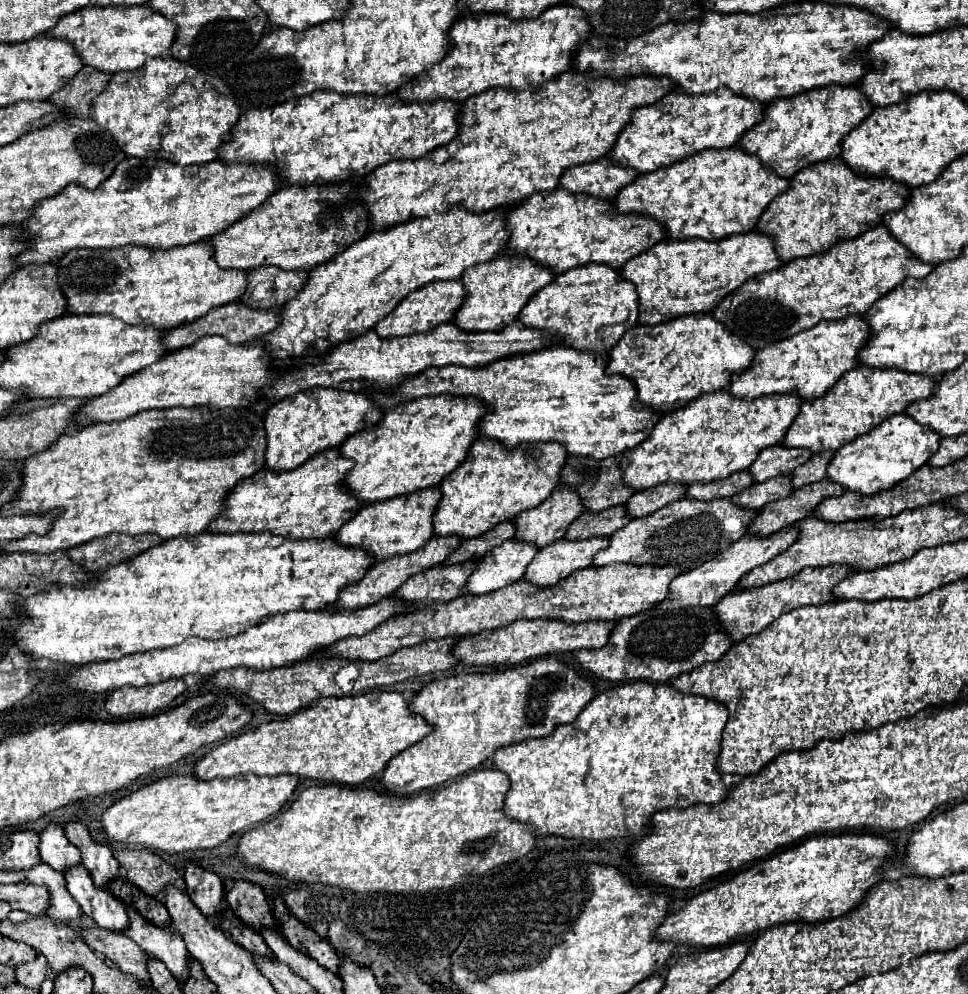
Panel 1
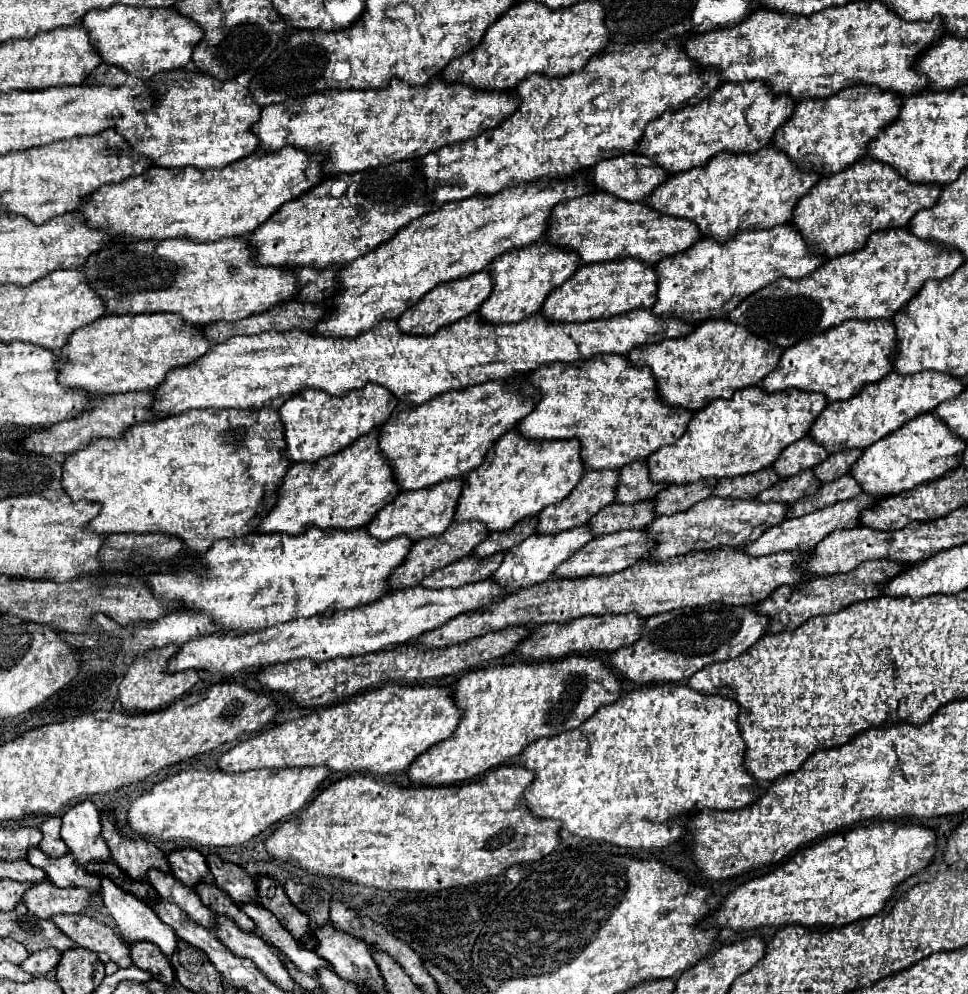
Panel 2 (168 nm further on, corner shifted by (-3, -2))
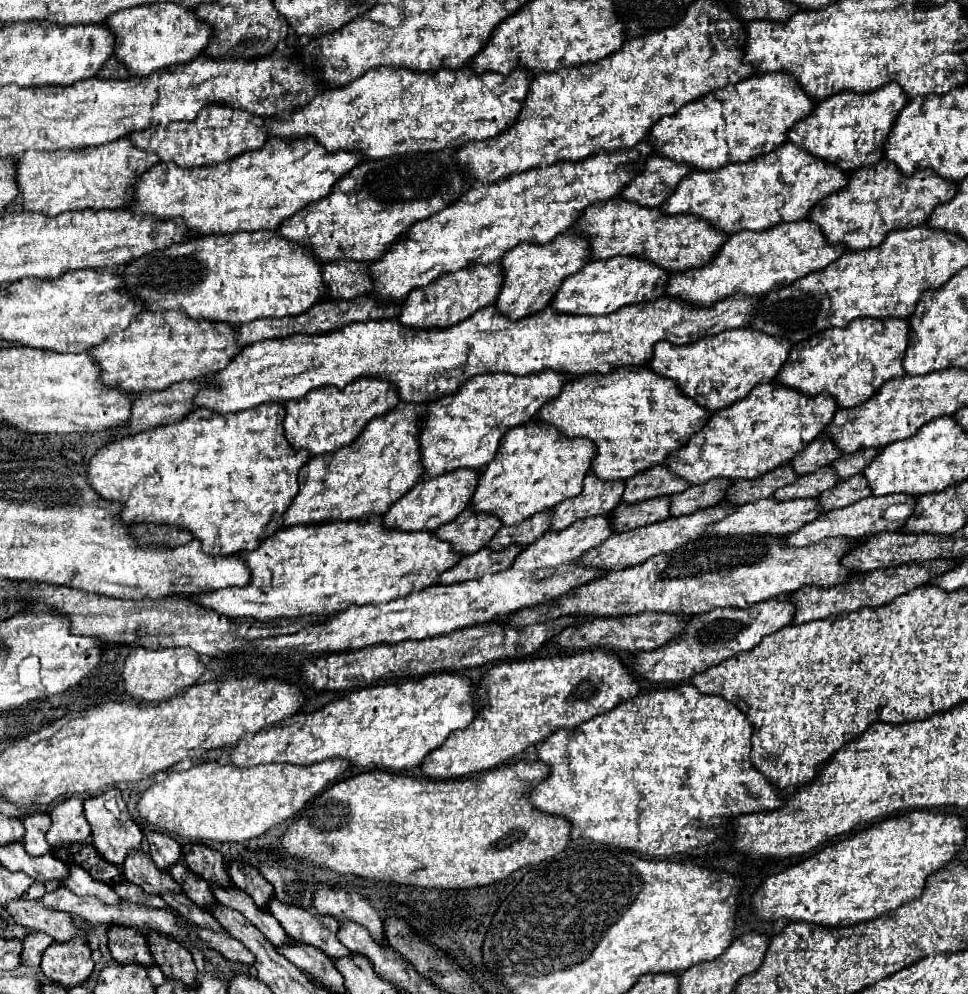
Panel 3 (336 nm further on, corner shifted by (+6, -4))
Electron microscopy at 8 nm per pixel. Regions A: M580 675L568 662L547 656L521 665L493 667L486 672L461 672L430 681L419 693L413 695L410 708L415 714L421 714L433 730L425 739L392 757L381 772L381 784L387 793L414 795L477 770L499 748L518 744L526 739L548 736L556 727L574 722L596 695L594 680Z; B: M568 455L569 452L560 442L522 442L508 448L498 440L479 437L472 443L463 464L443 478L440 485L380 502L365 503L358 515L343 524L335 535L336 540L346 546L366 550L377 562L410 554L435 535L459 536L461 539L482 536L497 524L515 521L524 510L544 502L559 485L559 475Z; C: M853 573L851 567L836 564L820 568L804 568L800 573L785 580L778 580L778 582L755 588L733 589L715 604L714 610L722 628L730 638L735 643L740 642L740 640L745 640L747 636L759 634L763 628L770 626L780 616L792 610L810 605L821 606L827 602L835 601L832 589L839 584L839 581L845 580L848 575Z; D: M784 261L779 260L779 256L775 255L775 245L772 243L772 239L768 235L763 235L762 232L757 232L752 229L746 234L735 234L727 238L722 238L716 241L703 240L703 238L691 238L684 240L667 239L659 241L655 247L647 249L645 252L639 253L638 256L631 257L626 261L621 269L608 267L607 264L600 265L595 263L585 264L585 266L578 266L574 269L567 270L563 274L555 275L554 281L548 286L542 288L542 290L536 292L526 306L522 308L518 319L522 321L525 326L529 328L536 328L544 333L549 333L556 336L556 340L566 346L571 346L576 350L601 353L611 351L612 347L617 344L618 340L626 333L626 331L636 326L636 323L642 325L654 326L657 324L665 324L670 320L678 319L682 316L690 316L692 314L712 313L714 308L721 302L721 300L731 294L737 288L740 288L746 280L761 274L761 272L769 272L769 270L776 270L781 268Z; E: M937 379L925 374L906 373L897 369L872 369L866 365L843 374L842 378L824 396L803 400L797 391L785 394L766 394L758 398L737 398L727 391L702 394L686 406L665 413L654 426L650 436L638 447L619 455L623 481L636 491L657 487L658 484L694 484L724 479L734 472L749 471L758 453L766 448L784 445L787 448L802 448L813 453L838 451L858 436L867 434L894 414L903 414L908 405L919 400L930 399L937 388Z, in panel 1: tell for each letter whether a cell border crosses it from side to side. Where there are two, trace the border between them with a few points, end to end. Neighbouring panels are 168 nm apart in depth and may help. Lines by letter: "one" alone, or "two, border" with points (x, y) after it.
A: one
B: two, border (437, 486), (441, 492), (441, 497), (438, 500), (432, 517), (433, 532), (435, 534)
C: one
D: two, border (620, 269), (619, 273), (634, 284), (634, 290), (638, 297), (638, 322)
E: two, border (803, 400), (798, 408), (798, 413), (783, 435), (781, 444)

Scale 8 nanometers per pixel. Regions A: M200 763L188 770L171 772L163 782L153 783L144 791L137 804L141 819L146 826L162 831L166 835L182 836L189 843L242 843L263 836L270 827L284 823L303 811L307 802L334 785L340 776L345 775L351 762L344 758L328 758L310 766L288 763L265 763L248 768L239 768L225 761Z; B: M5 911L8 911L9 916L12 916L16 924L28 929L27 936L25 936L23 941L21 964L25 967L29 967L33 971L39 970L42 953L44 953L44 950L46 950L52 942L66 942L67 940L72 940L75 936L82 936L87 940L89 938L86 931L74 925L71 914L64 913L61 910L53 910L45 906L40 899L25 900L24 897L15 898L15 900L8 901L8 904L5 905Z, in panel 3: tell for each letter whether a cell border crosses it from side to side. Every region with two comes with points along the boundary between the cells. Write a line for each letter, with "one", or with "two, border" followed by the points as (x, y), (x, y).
A: one
B: two, border (28, 929), (44, 931), (54, 940)

